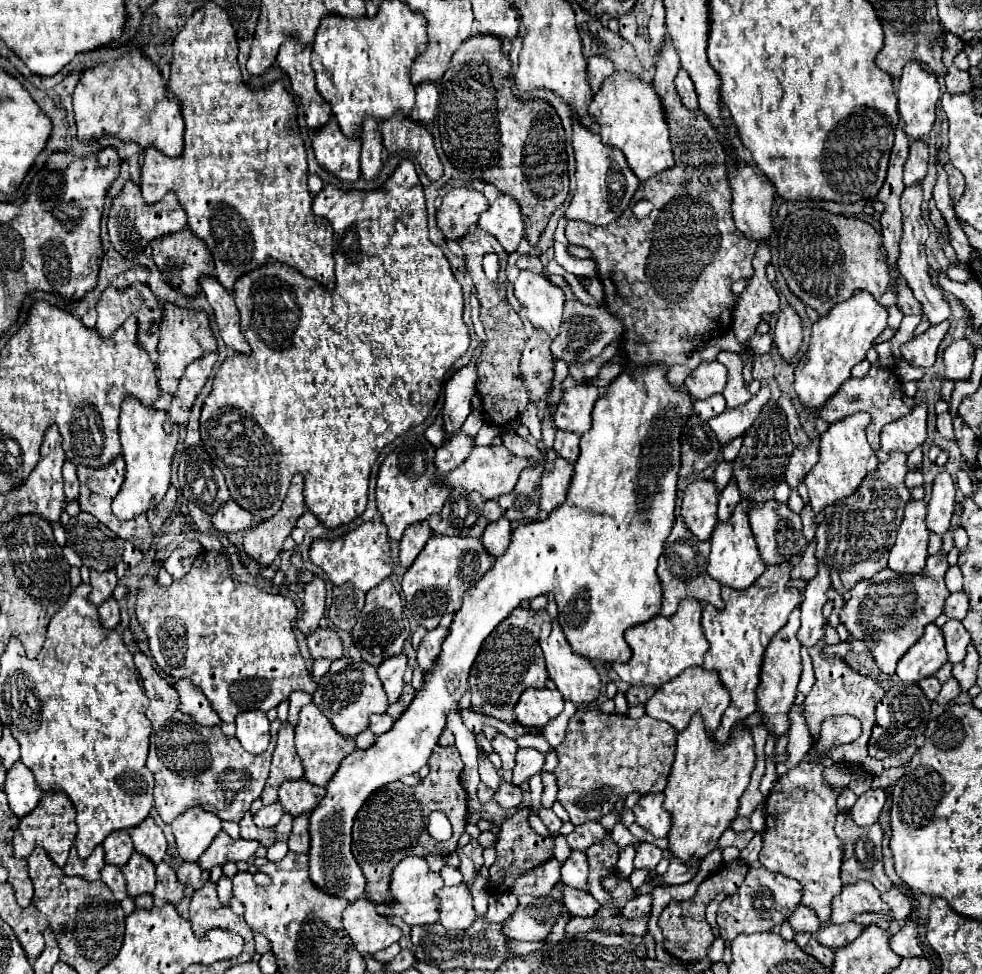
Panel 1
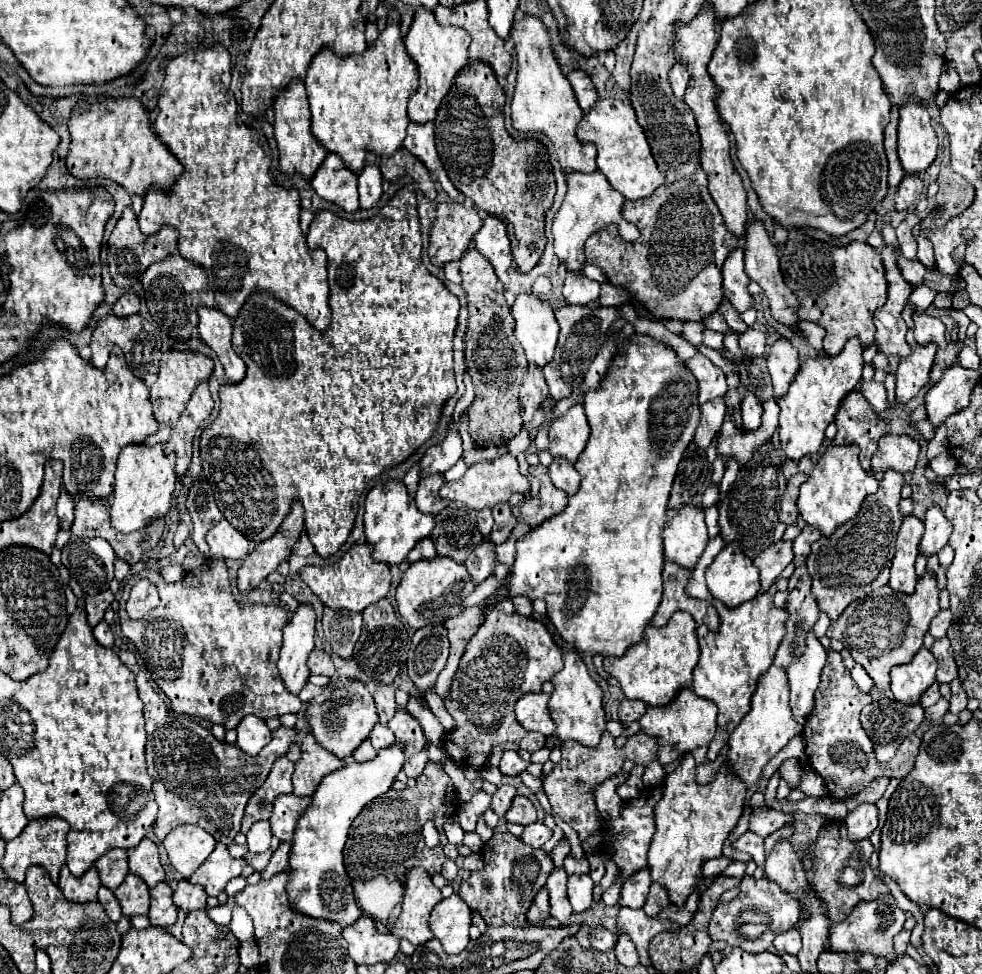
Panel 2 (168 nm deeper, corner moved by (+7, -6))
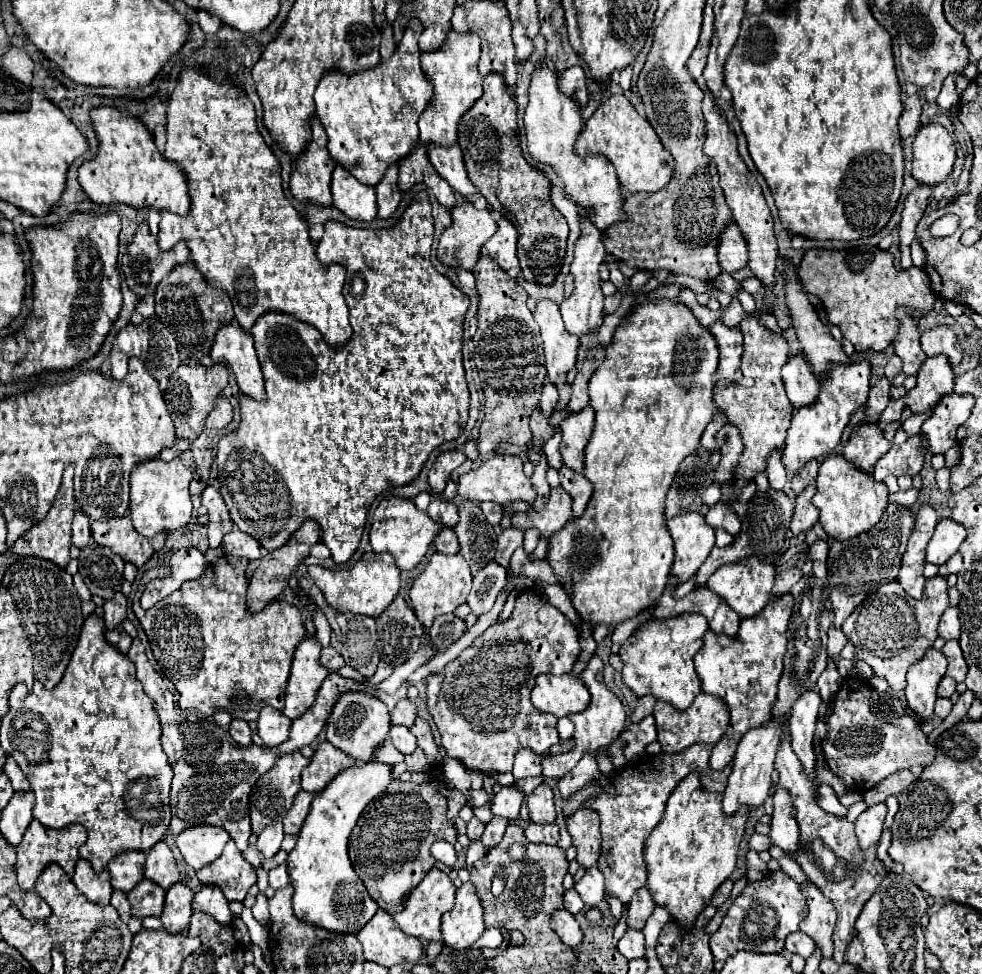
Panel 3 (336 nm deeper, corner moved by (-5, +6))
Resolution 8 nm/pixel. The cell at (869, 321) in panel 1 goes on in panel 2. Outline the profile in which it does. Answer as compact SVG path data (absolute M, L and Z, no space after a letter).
M851 338L845 348L841 350L841 354L837 356L821 356L821 358L809 358L801 364L801 370L797 374L797 378L793 380L789 392L777 400L781 414L779 414L779 448L785 452L787 460L801 460L803 456L811 456L815 452L819 452L823 440L825 440L825 428L829 426L829 422L835 420L835 414L841 406L841 400L853 392L855 384L861 380L861 372L863 372L863 348L861 342L857 342L855 338Z

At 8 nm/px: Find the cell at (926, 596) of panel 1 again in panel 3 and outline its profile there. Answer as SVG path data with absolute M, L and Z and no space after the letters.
M935 576L935 578L929 578L927 584L925 584L925 592L923 592L923 598L921 600L913 600L913 598L907 598L907 594L901 590L901 584L897 584L897 580L893 582L887 582L883 584L875 594L867 596L855 610L853 614L843 622L841 626L841 632L855 644L855 650L857 650L857 660L865 660L873 672L881 678L885 678L889 682L889 686L899 692L905 688L905 674L907 674L907 668L915 662L915 660L921 660L921 656L925 654L927 648L933 646L935 638L939 636L937 634L937 626L939 626L939 618L941 614L945 612L945 608L949 606L949 598L947 598L947 580L941 578L941 576Z

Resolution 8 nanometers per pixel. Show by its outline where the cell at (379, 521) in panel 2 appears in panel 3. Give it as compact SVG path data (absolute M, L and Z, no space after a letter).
M389 496L389 498L381 500L379 506L375 508L369 538L371 538L373 550L375 552L389 552L395 558L399 570L413 570L423 560L433 538L437 536L437 532L441 528L445 528L445 526L441 522L431 520L431 516L427 512L421 512L411 498Z

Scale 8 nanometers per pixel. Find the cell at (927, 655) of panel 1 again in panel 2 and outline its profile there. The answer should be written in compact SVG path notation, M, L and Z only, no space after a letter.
M921 648L909 664L891 670L891 692L897 702L919 704L921 694L935 682L937 660L927 648Z

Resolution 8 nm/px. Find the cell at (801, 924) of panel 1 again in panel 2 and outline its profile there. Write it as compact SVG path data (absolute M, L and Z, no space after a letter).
M791 928L787 932L783 932L781 936L777 936L773 940L773 946L777 950L777 954L791 954L791 956L797 956L797 952L801 950L801 934Z

